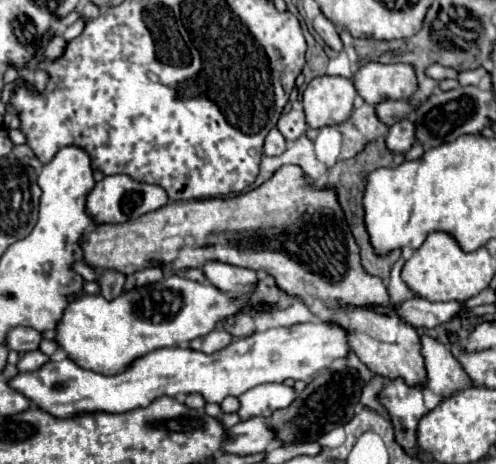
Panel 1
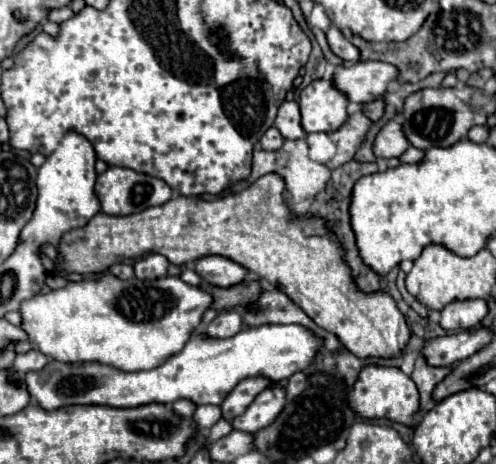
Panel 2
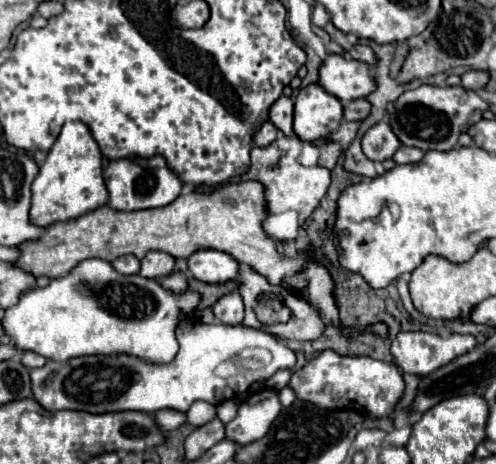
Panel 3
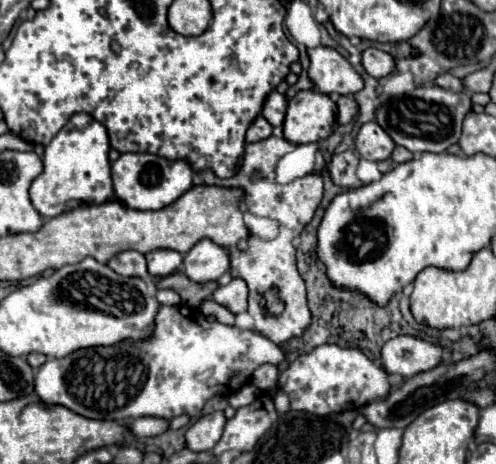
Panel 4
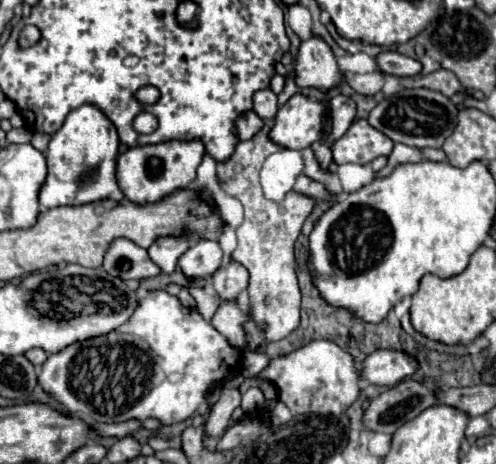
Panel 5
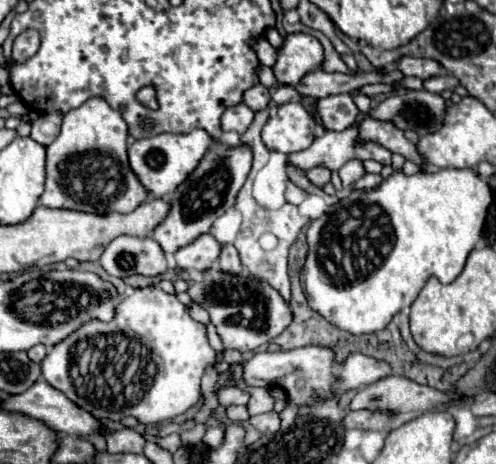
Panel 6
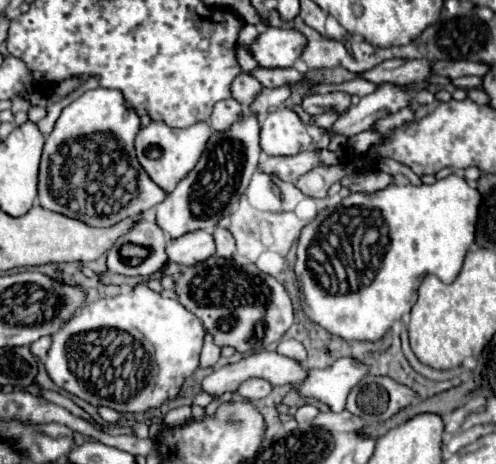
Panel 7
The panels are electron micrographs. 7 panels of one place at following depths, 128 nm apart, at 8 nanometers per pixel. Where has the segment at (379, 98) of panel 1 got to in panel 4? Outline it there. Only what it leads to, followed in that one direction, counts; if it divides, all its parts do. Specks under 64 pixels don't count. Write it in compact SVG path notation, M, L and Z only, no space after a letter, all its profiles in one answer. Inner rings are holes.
M316 46L308 50L310 70L308 76L322 94L350 96L364 88L360 72L334 48Z

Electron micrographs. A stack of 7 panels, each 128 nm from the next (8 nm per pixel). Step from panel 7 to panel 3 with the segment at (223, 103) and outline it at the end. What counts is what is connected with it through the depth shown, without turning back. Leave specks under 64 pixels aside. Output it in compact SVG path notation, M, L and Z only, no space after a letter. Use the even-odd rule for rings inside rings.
M264 122L262 128L260 128L260 132L256 132L256 136L254 136L254 142L256 142L256 146L264 148L264 146L270 146L276 138L278 138L276 126L272 122Z

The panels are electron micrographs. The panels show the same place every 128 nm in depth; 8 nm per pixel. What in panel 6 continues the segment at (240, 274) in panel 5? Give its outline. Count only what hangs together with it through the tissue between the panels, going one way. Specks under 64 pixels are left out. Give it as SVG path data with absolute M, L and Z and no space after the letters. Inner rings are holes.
M224 246L222 254L218 258L220 270L228 272L228 274L242 274L242 262L240 262L240 254L236 252L234 246Z

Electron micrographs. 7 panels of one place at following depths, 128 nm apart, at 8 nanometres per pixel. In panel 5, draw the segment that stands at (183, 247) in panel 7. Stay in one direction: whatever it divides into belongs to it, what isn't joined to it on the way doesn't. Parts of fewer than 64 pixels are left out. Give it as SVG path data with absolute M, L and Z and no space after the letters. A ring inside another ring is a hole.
M196 240L194 246L190 246L180 256L178 266L182 268L188 280L204 278L204 276L212 276L220 268L222 256L224 256L222 248L216 240Z

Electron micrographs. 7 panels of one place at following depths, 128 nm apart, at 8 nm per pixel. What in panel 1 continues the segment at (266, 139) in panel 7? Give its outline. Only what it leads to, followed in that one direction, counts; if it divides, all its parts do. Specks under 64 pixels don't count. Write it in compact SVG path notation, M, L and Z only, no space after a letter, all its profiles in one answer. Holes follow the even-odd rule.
M342 76L314 78L302 94L308 126L322 128L328 124L342 124L352 114L354 98L356 88L352 80Z

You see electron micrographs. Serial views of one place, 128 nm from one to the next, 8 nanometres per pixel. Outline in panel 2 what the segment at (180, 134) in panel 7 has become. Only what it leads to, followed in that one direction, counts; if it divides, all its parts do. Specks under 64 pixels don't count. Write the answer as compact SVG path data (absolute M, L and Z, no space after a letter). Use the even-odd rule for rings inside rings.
M110 166L104 174L100 174L98 180L96 180L94 190L96 190L96 196L100 200L102 212L110 214L110 216L136 214L136 212L142 212L144 208L164 204L164 202L168 202L172 198L172 190L168 188L168 184L164 180L152 178L148 174L134 172L130 168L120 168L120 166Z

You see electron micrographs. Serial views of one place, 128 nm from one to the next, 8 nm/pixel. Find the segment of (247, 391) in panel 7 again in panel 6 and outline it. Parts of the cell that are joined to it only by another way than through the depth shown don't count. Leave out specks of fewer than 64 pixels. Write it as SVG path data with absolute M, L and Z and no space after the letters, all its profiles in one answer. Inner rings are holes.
M220 388L218 390L218 400L224 408L236 406L236 404L246 404L248 402L248 392L238 390L238 388Z

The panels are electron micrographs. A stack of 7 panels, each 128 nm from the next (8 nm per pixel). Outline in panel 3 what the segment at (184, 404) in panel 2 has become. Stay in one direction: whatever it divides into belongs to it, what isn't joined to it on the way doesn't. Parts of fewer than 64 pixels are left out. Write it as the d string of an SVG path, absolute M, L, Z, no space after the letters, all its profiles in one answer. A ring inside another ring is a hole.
M158 410L158 412L154 412L154 420L156 420L156 424L160 424L160 428L170 432L186 422L186 414L178 412L178 410Z

